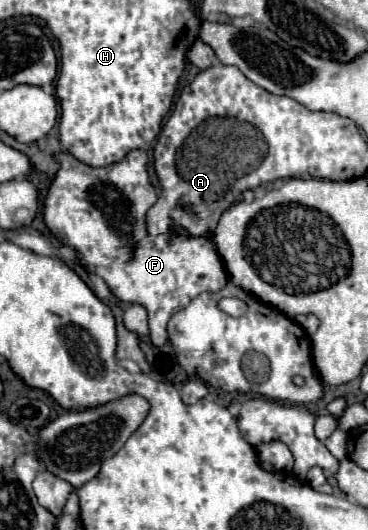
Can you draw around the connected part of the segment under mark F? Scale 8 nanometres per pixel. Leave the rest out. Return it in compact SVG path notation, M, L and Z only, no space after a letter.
M143 149L131 151L123 161L113 163L109 167L89 167L77 161L69 153L59 155L61 169L53 179L43 207L43 221L49 231L65 245L77 251L77 259L91 271L97 271L99 277L109 285L109 289L119 297L123 303L139 303L149 311L149 329L151 329L151 343L155 347L163 347L169 343L167 339L167 319L179 307L191 303L193 297L201 293L217 293L227 285L225 267L213 247L211 241L195 241L195 239L177 239L171 241L169 235L163 237L149 237L145 213L157 201L157 189L151 185L147 173L147 153Z

